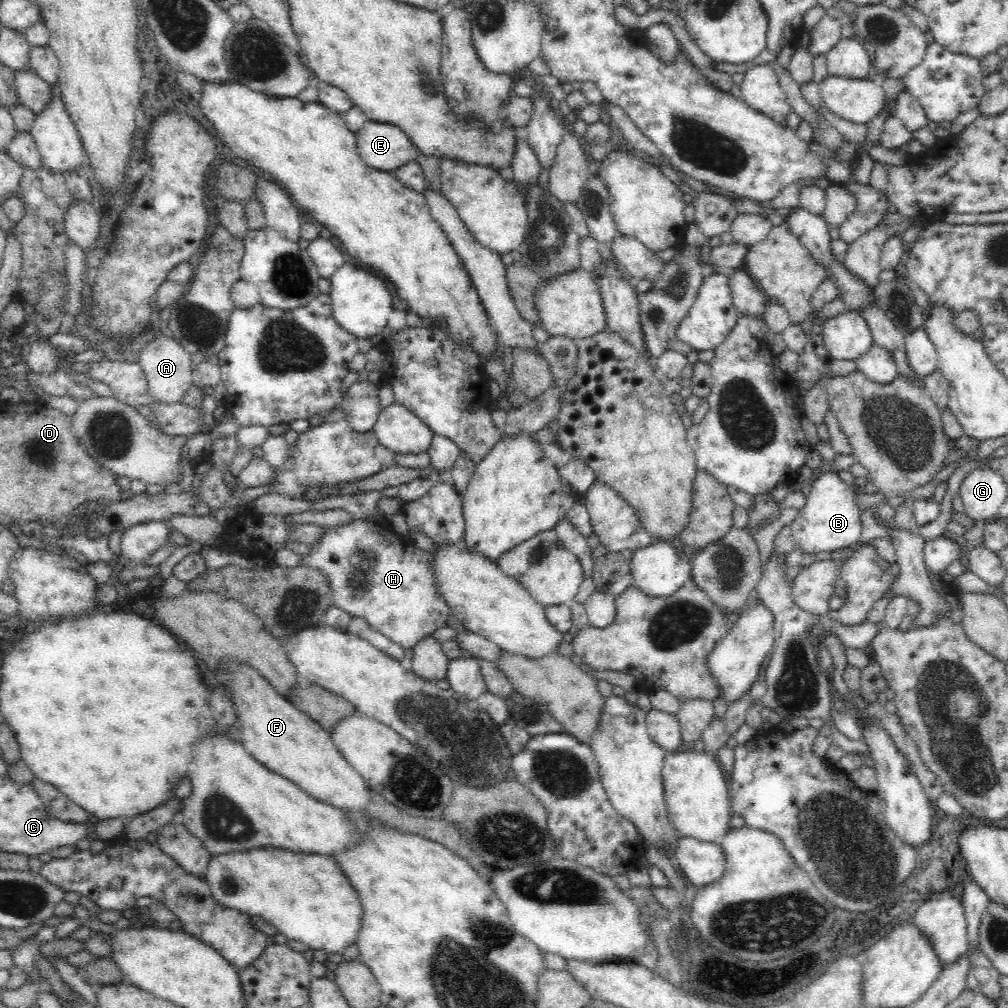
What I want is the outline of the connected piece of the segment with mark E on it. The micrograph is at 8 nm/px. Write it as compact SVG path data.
M366 121L355 132L357 153L364 164L384 171L393 171L412 162L419 150L412 139L397 126L378 121Z

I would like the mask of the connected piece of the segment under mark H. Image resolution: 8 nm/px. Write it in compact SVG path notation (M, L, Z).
M354 519L346 525L324 527L310 550L299 555L299 564L319 570L328 577L333 605L353 617L363 618L375 631L387 636L402 649L411 649L423 636L432 635L446 626L450 607L438 589L434 575L434 553L414 547L409 539L400 537L390 528L388 520Z

